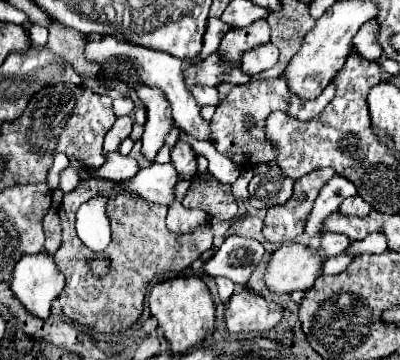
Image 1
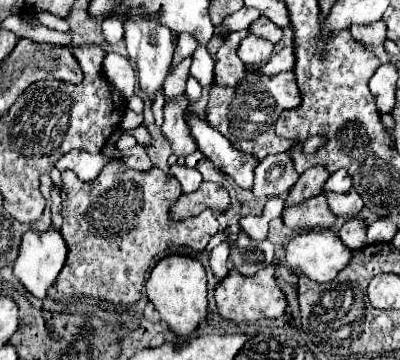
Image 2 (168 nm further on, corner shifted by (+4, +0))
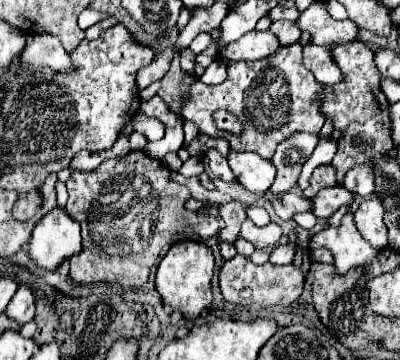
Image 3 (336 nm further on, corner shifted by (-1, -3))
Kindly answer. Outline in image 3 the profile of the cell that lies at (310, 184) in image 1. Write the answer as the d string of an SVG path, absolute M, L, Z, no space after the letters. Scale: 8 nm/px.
M320 165L314 169L310 177L310 185L304 189L304 197L312 199L314 193L318 193L318 189L326 185L336 185L336 169L332 165Z

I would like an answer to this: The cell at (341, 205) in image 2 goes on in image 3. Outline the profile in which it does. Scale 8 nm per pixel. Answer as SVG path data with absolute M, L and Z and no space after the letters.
M342 185L324 187L312 199L312 213L316 215L316 219L328 219L342 205L350 205L352 201L354 201L354 195L346 187Z

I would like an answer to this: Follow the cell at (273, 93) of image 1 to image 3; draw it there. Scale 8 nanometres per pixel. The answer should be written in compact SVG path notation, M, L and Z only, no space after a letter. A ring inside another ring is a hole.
M302 45L282 47L274 55L256 63L228 63L228 77L220 85L192 83L182 99L182 117L210 137L224 137L232 151L254 151L264 159L272 159L274 149L296 131L320 133L324 113L320 111L322 83L318 83L302 63ZM214 109L230 109L242 121L242 135L230 135L214 129Z

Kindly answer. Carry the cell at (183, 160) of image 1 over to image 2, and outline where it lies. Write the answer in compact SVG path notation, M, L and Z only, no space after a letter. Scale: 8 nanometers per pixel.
M177 96L165 106L165 122L163 122L163 134L169 138L171 150L175 156L187 158L197 150L197 144L193 142L193 136L189 134L189 128L185 126L181 106L185 106L187 96Z

